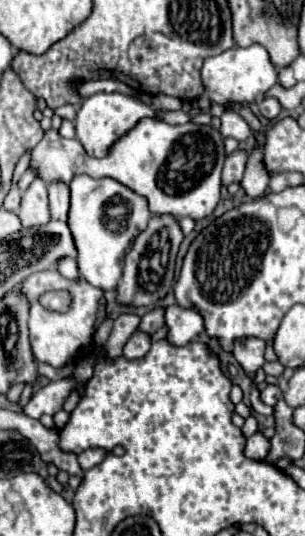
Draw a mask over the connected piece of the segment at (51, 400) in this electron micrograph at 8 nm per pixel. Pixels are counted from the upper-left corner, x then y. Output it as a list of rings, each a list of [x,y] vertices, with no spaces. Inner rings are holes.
[[[74,378],[50,382],[32,396],[32,400],[22,408],[22,412],[30,418],[40,418],[42,414],[56,414],[62,410],[64,400],[74,388],[76,388]]]

